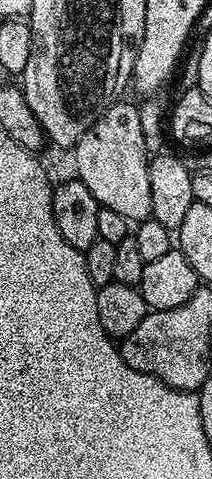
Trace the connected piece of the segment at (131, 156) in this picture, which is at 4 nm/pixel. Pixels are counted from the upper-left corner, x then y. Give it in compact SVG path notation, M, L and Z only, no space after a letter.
M112 102L103 110L97 122L75 142L74 174L97 197L100 207L121 213L132 224L138 225L151 218L149 197L149 152L145 133L141 133L141 113L136 104Z

